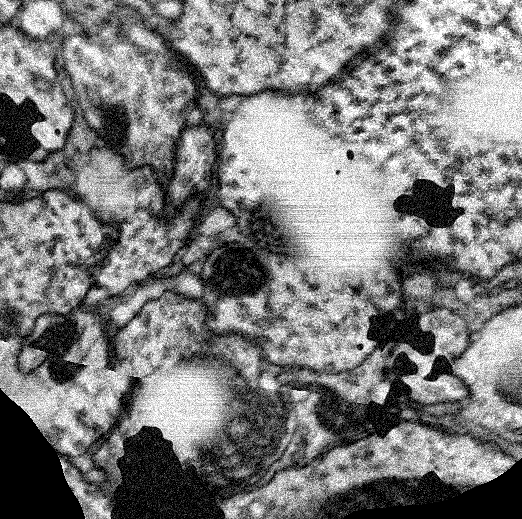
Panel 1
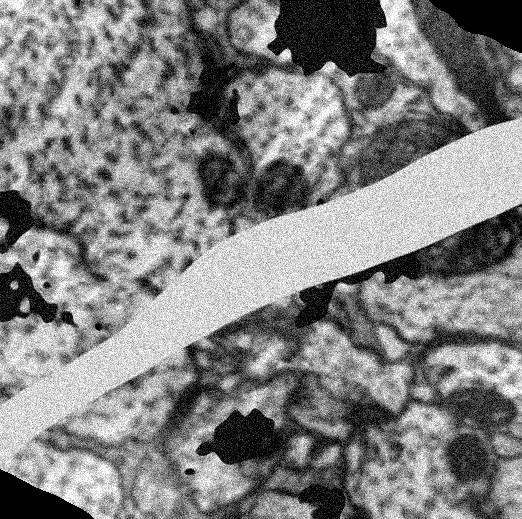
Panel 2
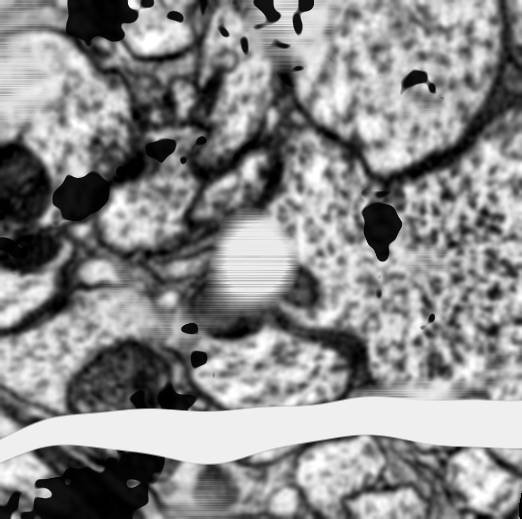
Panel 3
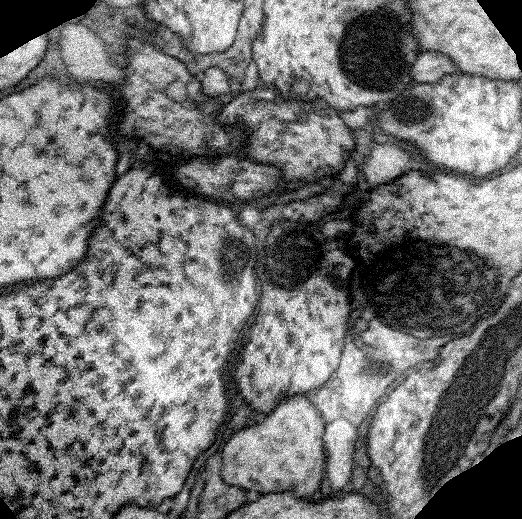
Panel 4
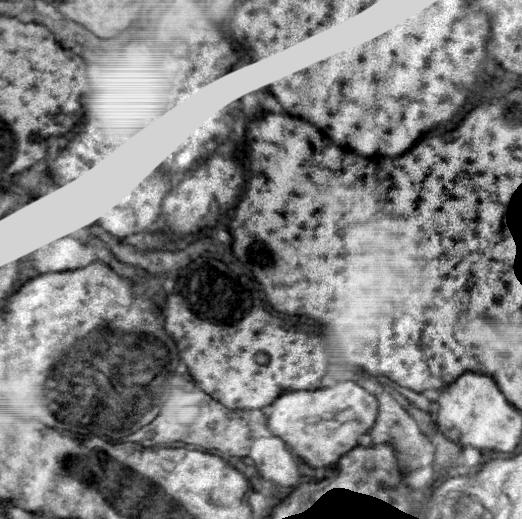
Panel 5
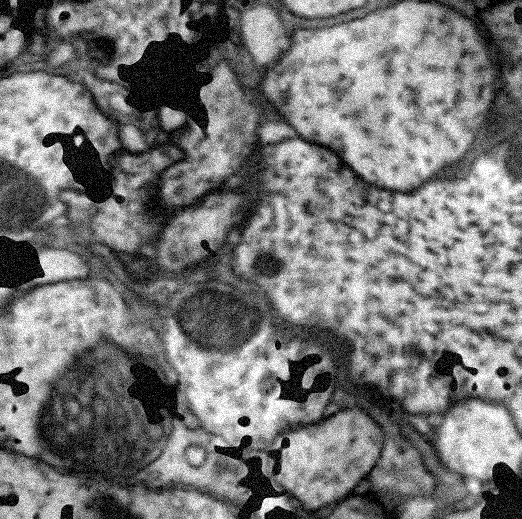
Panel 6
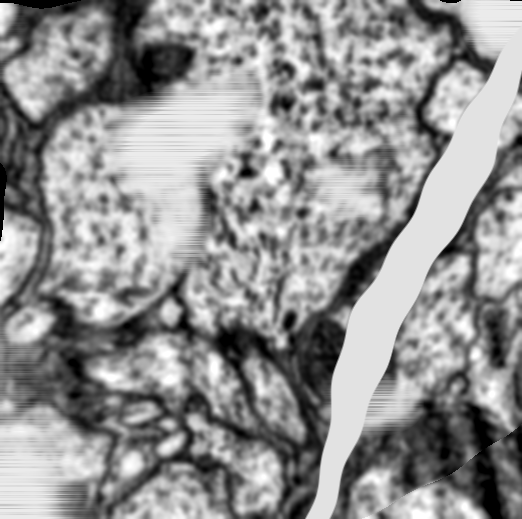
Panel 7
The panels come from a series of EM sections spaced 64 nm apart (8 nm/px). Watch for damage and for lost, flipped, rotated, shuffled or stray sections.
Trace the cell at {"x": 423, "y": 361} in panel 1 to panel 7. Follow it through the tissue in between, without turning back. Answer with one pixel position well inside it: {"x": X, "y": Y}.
{"x": 515, "y": 236}

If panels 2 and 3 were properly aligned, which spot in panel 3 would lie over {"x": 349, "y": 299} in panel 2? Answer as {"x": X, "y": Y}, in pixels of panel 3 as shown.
{"x": 162, "y": 284}

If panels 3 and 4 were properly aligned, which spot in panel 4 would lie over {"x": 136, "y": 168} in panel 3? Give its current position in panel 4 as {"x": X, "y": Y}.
{"x": 280, "y": 109}

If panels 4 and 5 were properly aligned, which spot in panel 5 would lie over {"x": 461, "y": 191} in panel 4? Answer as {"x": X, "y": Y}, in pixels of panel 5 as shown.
{"x": 23, "y": 310}

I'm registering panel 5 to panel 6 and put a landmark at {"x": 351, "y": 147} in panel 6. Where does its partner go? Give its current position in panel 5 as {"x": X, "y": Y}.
{"x": 333, "y": 118}

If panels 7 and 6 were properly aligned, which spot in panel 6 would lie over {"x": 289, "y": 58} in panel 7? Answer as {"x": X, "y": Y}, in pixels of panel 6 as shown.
{"x": 519, "y": 271}

